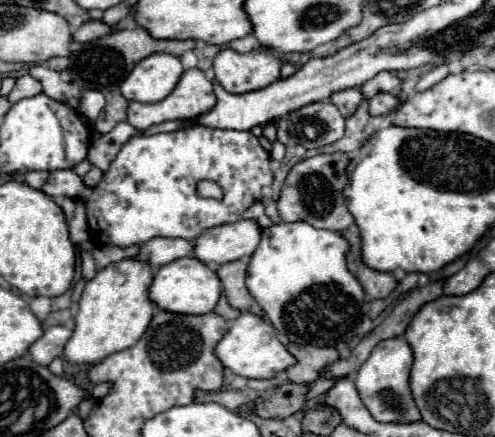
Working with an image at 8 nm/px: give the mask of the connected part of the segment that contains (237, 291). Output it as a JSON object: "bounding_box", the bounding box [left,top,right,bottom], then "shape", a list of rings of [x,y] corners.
{"bounding_box":[216,259,264,317],"shape":[[[238,259],[238,261],[230,261],[226,265],[220,265],[216,273],[226,291],[226,299],[232,307],[264,317],[260,305],[254,301],[254,297],[250,297],[250,291],[246,289],[246,269],[248,269],[248,263]]]}

